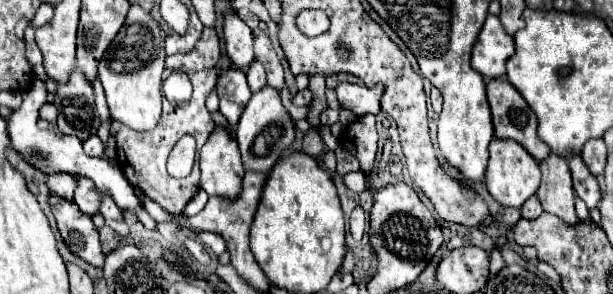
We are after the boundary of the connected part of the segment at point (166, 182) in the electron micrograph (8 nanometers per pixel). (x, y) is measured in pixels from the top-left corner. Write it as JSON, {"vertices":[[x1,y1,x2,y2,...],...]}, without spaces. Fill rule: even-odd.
{"vertices":[[203,69,203,71,189,71,189,81,193,85,193,95,187,103,169,103,167,99,163,99,163,115,161,115,161,121,159,125,153,129,153,131,145,131,145,133,139,133,139,131,131,131,129,127,113,121,111,123,111,133,115,135,117,139,117,157,119,157,119,163,121,163,121,169,125,173,125,177,129,179,131,185,135,187,141,187,143,193,153,199,155,203,159,203,165,211,169,211,171,215,179,215,183,213,185,205,191,201,191,197,199,191,199,177,201,177,201,171,199,171,199,165,195,163,193,171,189,177,185,179,175,179,167,173,165,165,167,165,167,157,171,153,171,149,175,147,175,143,185,135,193,135,197,139,197,149,203,147,203,143,207,141,209,133,213,131,215,123,205,107,205,99,209,97,209,93,215,89,215,79,217,79,217,73,215,69]]}

